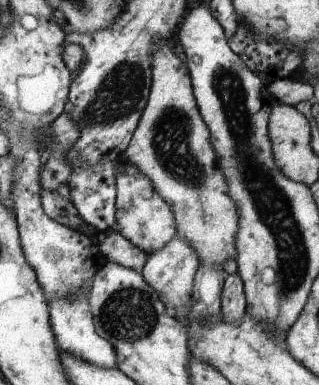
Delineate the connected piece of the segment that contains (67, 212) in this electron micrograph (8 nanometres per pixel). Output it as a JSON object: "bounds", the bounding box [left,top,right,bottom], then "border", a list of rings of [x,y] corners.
{"bounds":[41,180,83,230],"border":[[[41,180],[43,210],[52,219],[60,224],[78,230],[83,222],[78,209],[73,205],[68,184],[55,191],[43,188]]]}

